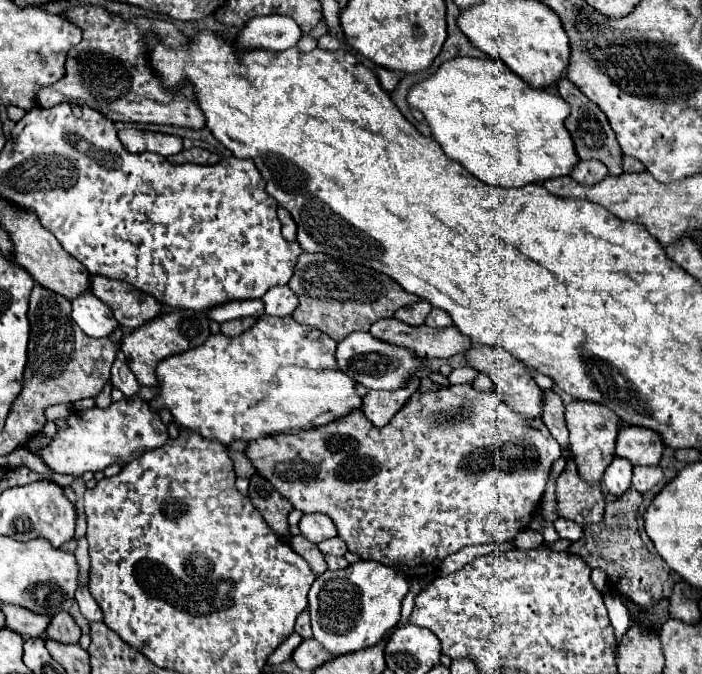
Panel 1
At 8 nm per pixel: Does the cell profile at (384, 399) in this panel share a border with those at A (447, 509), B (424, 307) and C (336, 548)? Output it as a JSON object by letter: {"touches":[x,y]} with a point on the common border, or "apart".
{"A":{"touches":[391,417]},"B":"apart","C":"apart"}

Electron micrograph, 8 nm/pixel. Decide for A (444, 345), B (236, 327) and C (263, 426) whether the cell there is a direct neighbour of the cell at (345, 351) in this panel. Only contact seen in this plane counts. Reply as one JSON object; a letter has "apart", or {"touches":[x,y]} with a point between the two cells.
{"A":{"touches":[382,340]},"B":"apart","C":{"touches":[339,368]}}

